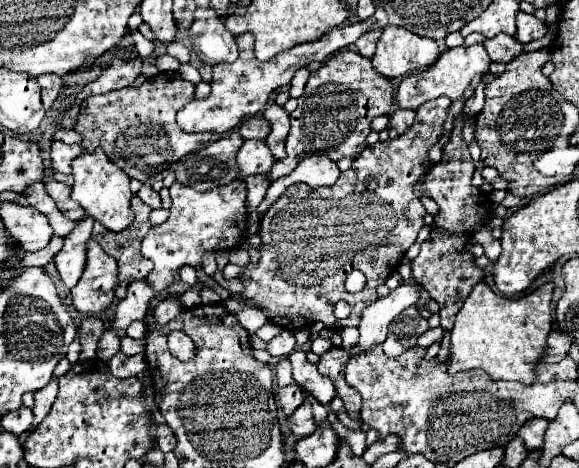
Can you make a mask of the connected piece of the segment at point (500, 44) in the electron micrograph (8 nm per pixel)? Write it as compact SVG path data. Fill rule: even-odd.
M501 33L501 35L493 37L493 39L487 39L485 41L485 49L487 49L487 53L489 53L489 57L493 61L509 63L517 55L523 53L523 43L519 43L515 37L509 37L509 35Z

